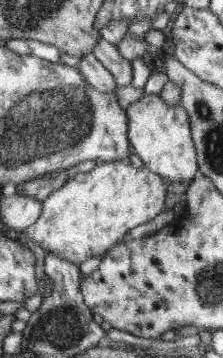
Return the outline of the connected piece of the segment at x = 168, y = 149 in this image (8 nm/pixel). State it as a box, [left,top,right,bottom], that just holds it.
[126,93,199,183]

